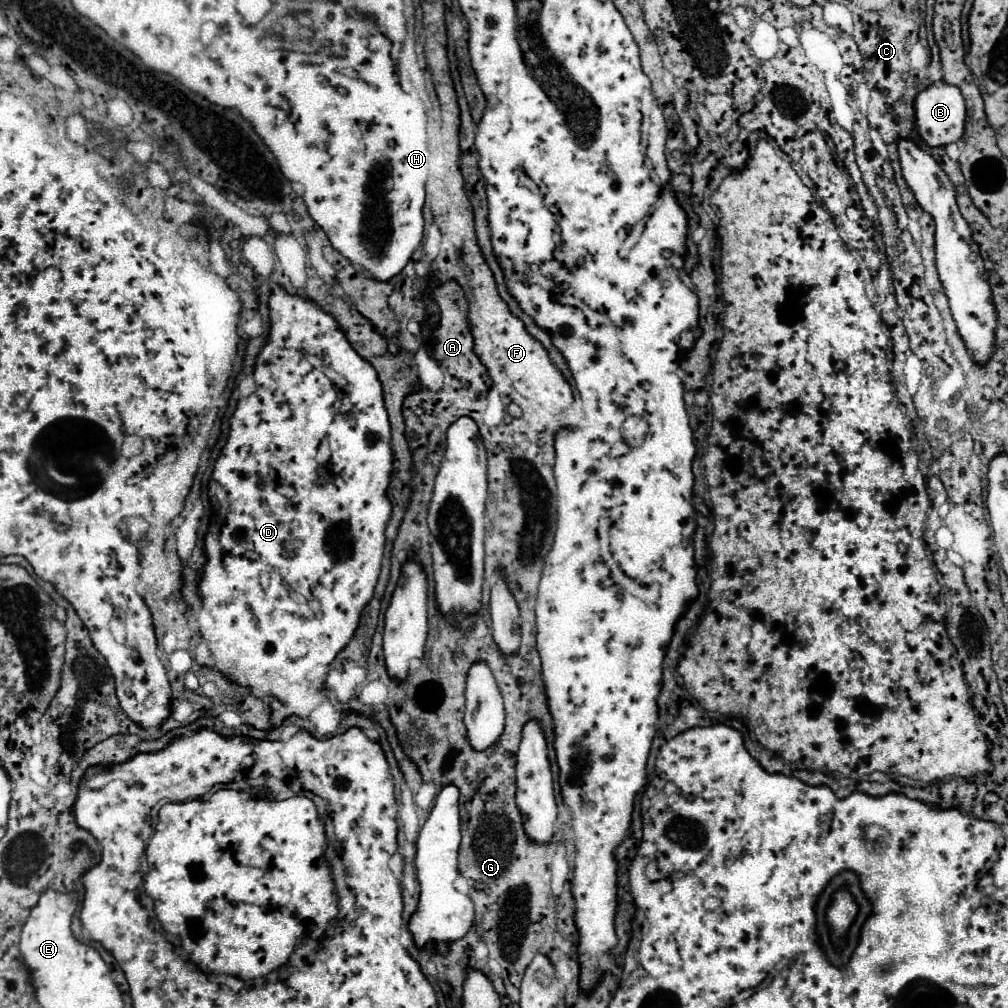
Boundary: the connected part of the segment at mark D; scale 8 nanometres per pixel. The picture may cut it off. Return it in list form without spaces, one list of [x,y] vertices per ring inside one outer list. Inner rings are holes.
[[[276,287],[276,291],[270,297],[270,319],[272,319],[272,327],[270,327],[270,337],[268,343],[262,347],[258,359],[256,359],[256,371],[254,371],[254,381],[256,381],[256,391],[238,401],[238,407],[230,419],[230,435],[228,441],[214,465],[212,480],[216,481],[226,489],[228,499],[230,499],[230,509],[226,515],[226,521],[220,529],[220,535],[206,535],[206,565],[202,569],[200,575],[200,597],[204,607],[210,611],[210,615],[216,621],[216,633],[220,637],[220,657],[216,661],[216,669],[222,671],[228,679],[244,685],[244,687],[252,687],[256,693],[270,693],[270,681],[302,681],[304,675],[314,667],[314,665],[330,665],[332,659],[336,657],[338,651],[344,649],[344,645],[348,643],[348,639],[352,639],[352,631],[356,629],[356,623],[360,621],[360,613],[364,609],[364,605],[372,599],[374,593],[374,585],[378,581],[380,575],[380,563],[382,563],[382,555],[384,555],[384,529],[386,523],[390,519],[392,513],[392,505],[386,497],[386,487],[390,481],[390,471],[392,471],[392,449],[390,449],[390,421],[388,421],[388,413],[382,401],[382,385],[378,381],[376,371],[372,369],[370,363],[364,363],[364,359],[360,359],[356,355],[356,351],[352,351],[348,339],[344,337],[344,333],[340,331],[340,327],[336,327],[336,321],[320,311],[312,301],[306,301],[304,297],[294,297],[284,293],[282,287]],[[322,439],[328,439],[330,447],[332,447],[332,467],[328,467],[336,481],[320,487],[316,483],[318,473],[316,473],[316,451],[322,443]],[[270,469],[276,471],[276,479],[270,479]],[[278,485],[286,485],[286,487],[294,487],[294,495],[286,497],[278,491]],[[244,553],[256,553],[258,559],[256,561],[248,561],[244,557]],[[266,571],[270,573],[270,585],[266,589],[260,587],[260,573]]]

